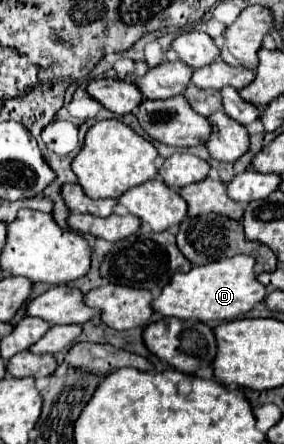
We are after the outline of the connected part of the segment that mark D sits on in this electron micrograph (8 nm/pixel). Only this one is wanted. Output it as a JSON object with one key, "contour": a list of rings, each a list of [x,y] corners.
{"contour":[[[234,255],[230,259],[214,261],[208,265],[192,267],[188,273],[178,273],[172,277],[172,281],[162,289],[160,297],[154,299],[154,311],[162,317],[178,317],[178,319],[198,319],[198,321],[232,321],[240,315],[246,315],[252,311],[252,307],[266,299],[268,291],[262,283],[256,279],[256,261],[252,255]]]}

